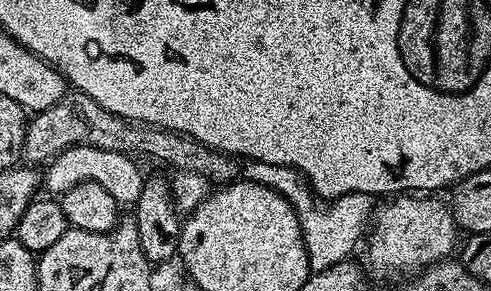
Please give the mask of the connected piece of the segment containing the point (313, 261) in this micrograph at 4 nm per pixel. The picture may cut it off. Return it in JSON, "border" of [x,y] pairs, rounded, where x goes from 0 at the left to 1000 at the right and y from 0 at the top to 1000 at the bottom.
{"border":[[[633,656],[631,684],[615,684],[611,701],[603,684],[595,708],[603,718],[603,742],[611,749],[611,784],[627,873],[627,914],[637,935],[656,938],[666,918],[695,914],[707,893],[701,887],[723,856],[725,832],[733,818],[733,832],[743,818],[745,784],[762,725],[762,684],[756,670],[713,663],[674,687],[666,704],[656,704],[644,660]]]}

